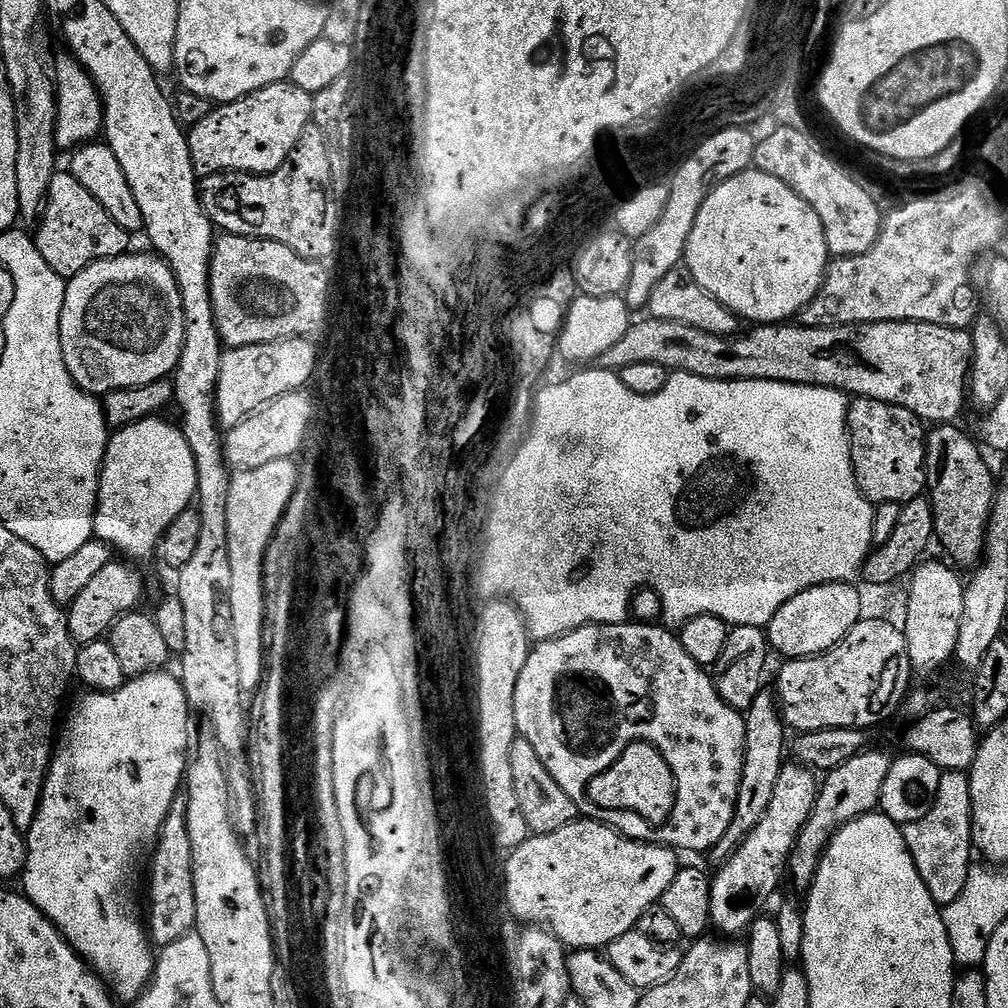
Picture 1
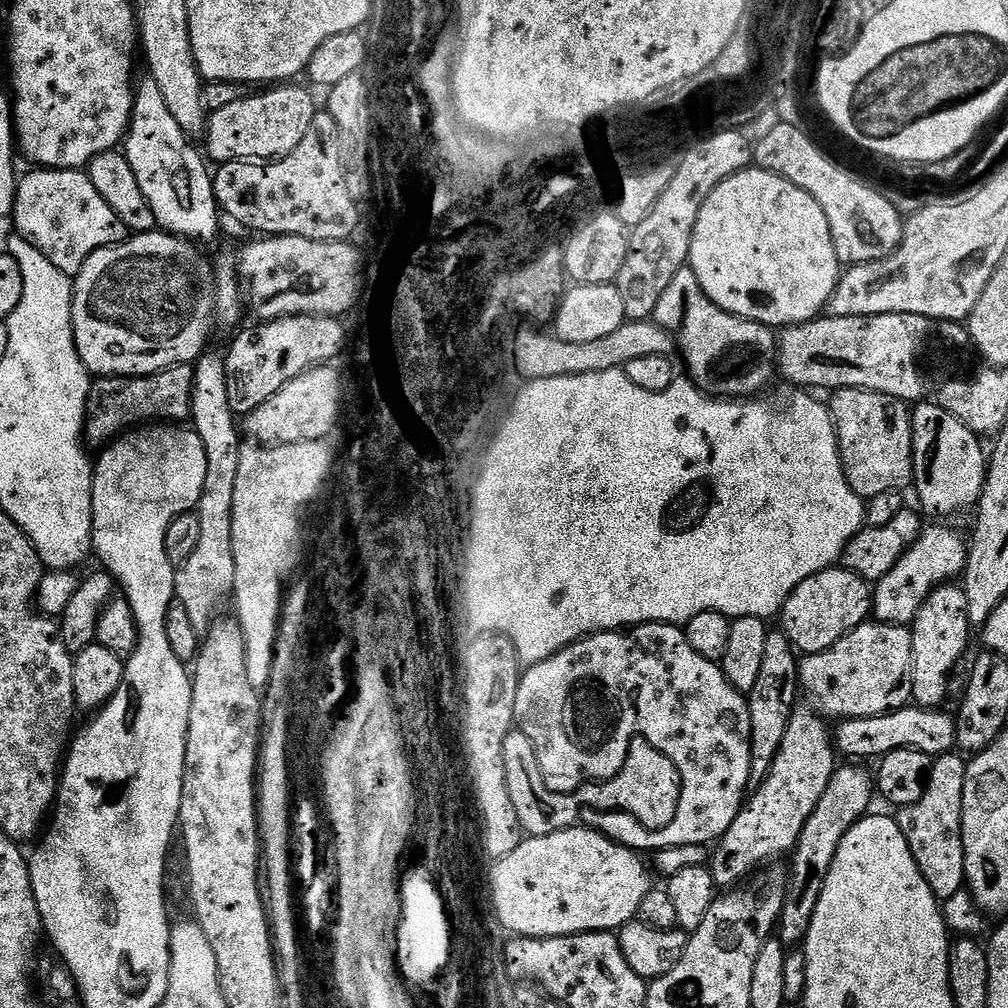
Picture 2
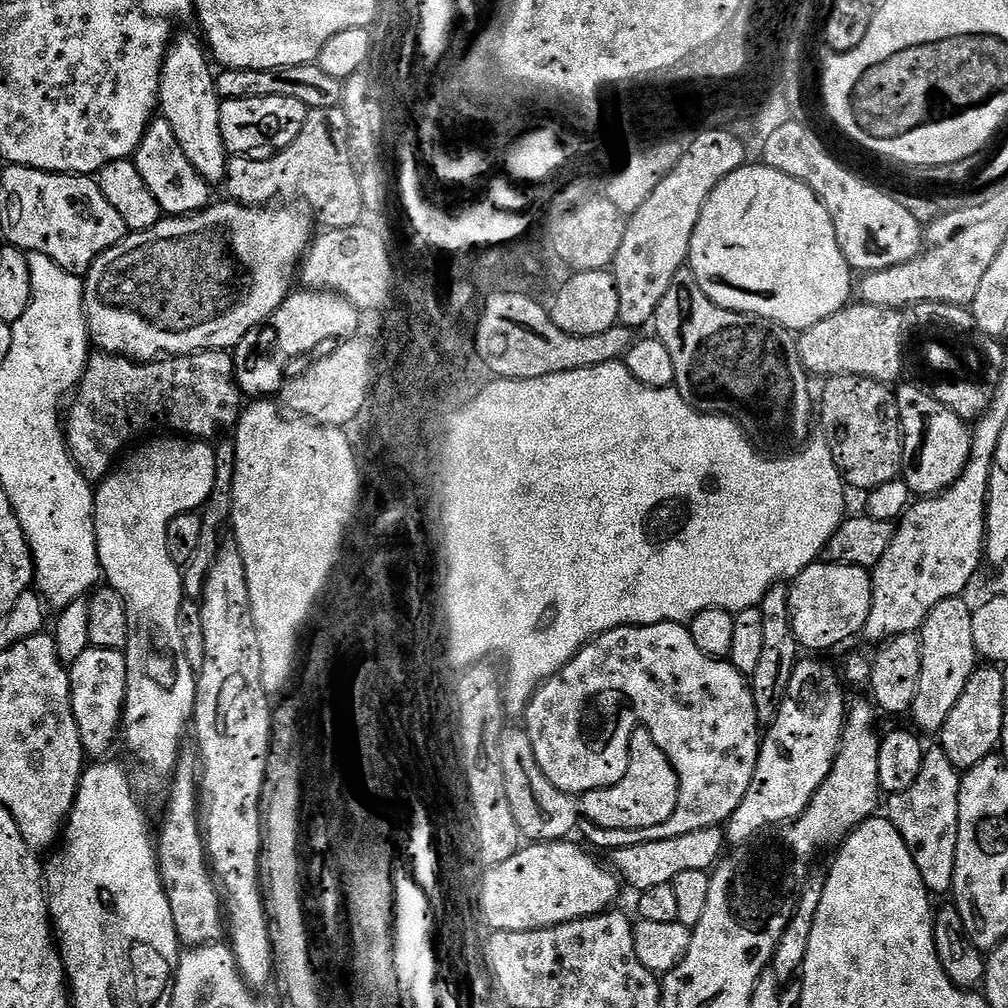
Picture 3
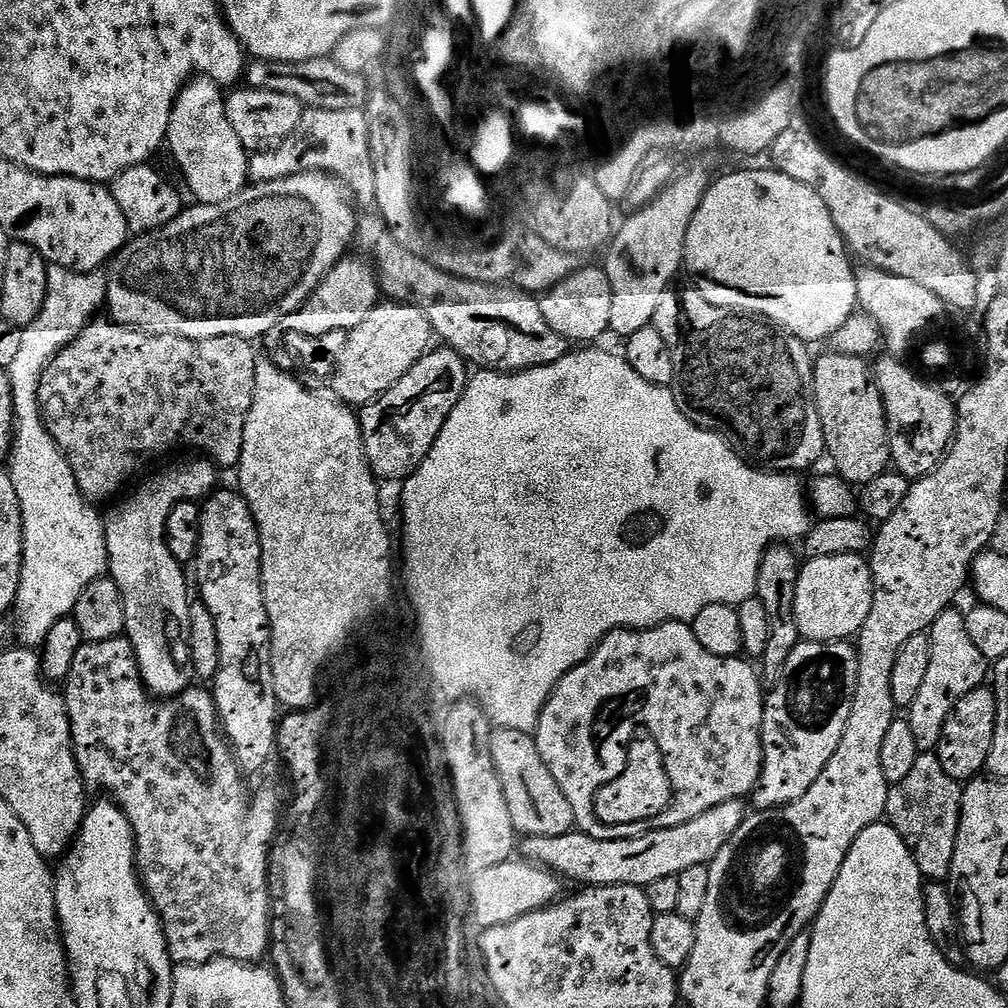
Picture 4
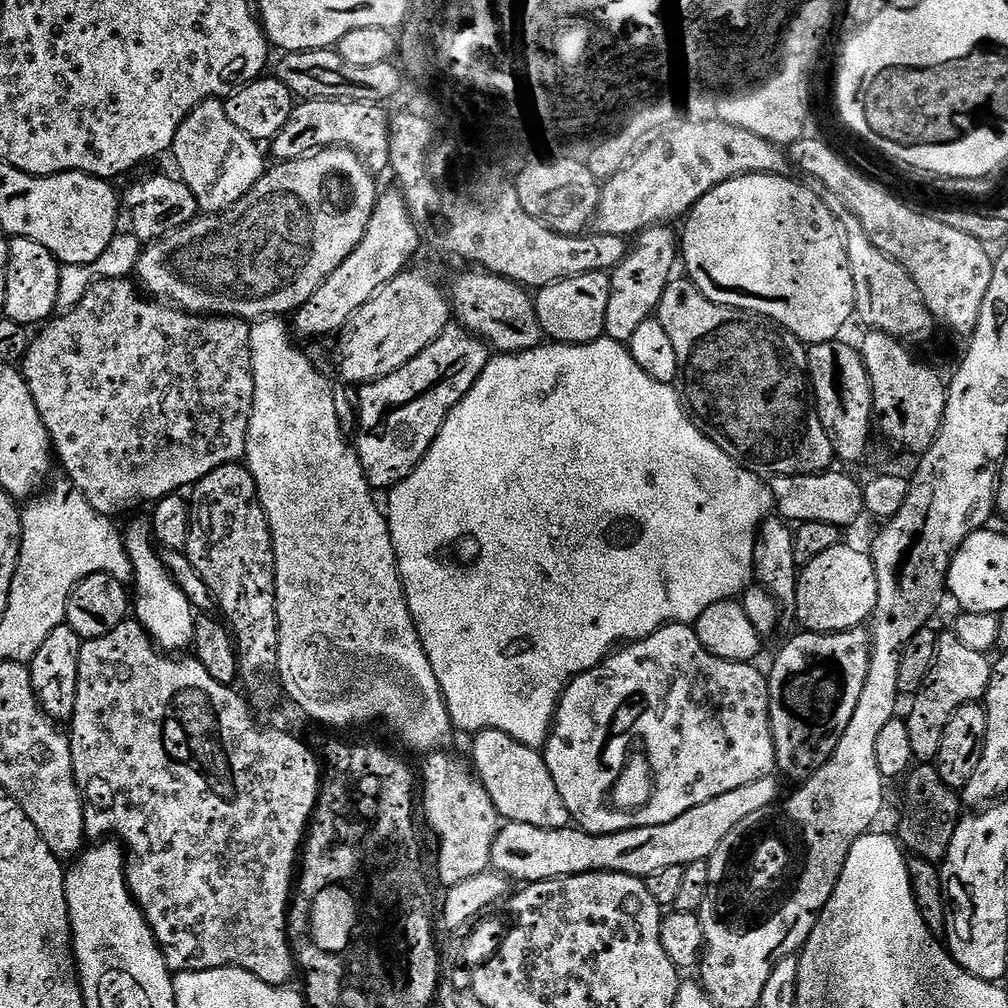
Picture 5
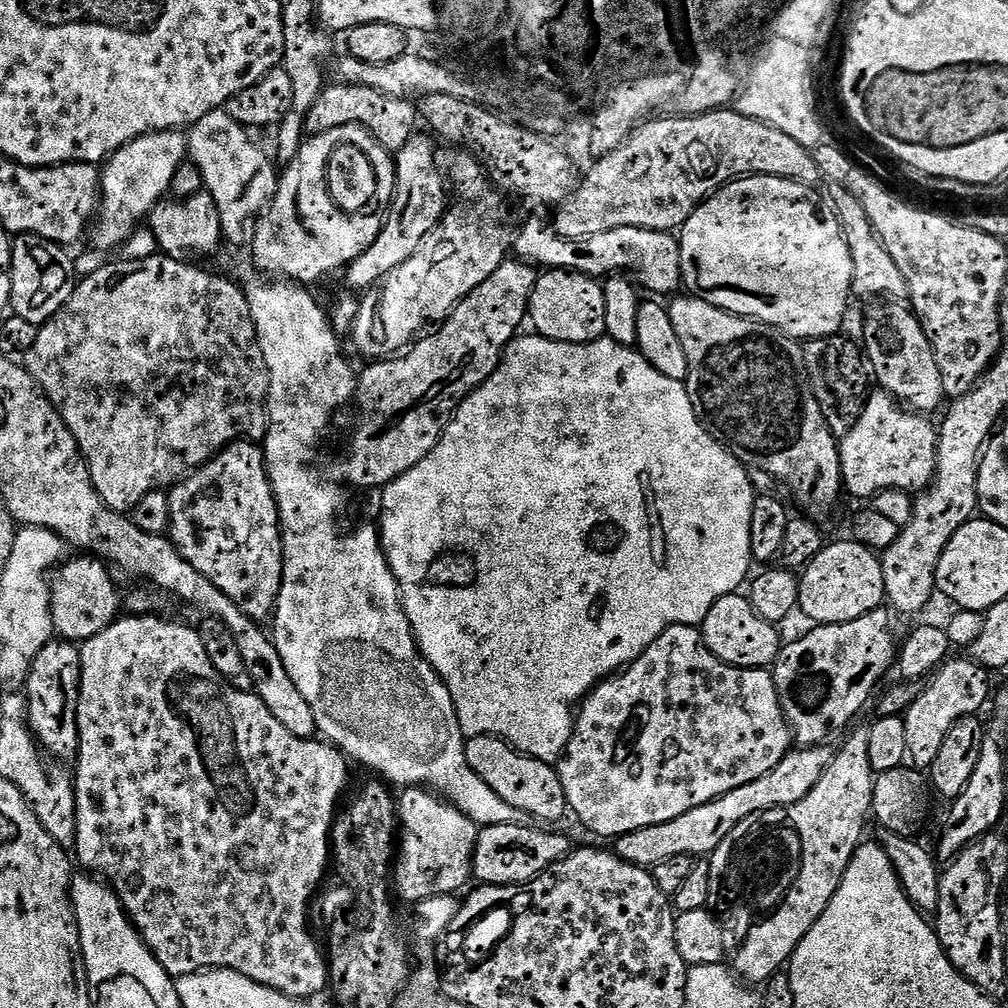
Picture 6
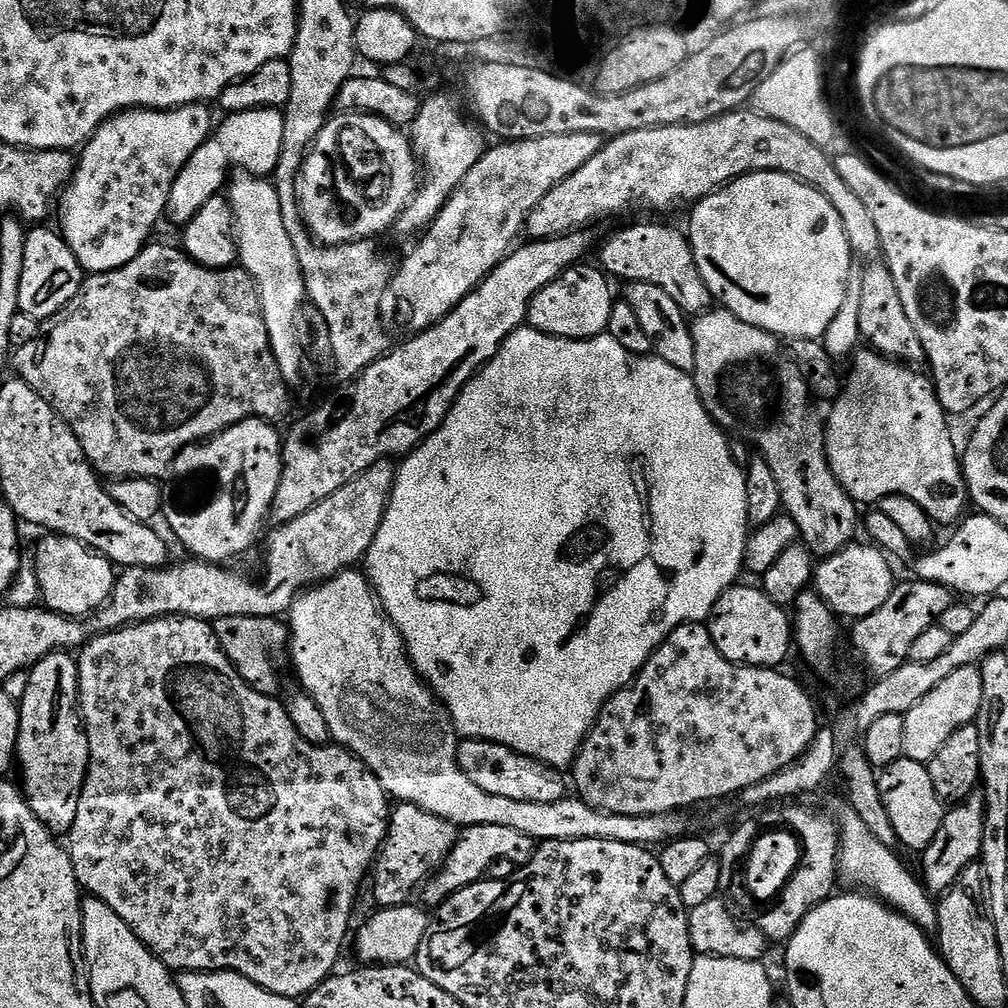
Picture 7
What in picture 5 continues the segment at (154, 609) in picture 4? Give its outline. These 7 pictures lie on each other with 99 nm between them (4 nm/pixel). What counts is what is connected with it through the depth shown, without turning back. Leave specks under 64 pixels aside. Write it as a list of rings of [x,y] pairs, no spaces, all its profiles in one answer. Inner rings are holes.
[[[132,524],[128,529],[126,527],[123,529],[122,535],[128,556],[132,560],[135,619],[139,620],[140,625],[147,630],[149,638],[155,642],[157,648],[169,654],[180,654],[191,649],[198,616],[192,603],[174,583],[163,559],[158,555],[158,548],[154,543],[153,525]]]

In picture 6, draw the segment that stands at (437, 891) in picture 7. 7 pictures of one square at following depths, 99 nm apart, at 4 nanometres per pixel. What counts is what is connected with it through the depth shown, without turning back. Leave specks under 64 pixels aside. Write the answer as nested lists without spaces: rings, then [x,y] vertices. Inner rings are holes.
[[[503,824],[502,826],[490,826],[480,828],[476,838],[476,849],[472,855],[472,871],[475,879],[481,885],[485,884],[528,884],[531,880],[543,874],[547,868],[554,867],[562,857],[570,851],[568,840],[559,836],[556,832],[539,832],[533,826],[522,824]]]

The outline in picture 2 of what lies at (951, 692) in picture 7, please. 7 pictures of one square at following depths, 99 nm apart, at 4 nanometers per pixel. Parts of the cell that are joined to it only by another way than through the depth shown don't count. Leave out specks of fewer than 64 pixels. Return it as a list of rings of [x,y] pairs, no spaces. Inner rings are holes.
[[[949,582],[934,589],[924,601],[922,610],[918,610],[910,627],[914,650],[912,700],[918,708],[940,708],[948,696],[948,679],[951,678],[956,663],[963,658],[964,651],[968,648],[970,625],[963,587]]]

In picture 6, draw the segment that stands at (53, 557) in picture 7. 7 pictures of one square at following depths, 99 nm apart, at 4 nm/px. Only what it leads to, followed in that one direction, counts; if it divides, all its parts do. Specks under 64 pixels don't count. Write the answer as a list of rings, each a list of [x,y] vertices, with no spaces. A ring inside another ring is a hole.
[[[80,554],[77,560],[70,560],[59,569],[60,577],[58,572],[54,580],[52,619],[55,631],[63,639],[83,642],[94,638],[94,634],[102,634],[102,630],[118,619],[122,612],[122,592],[120,596],[112,577],[113,569],[103,559],[92,554]]]

